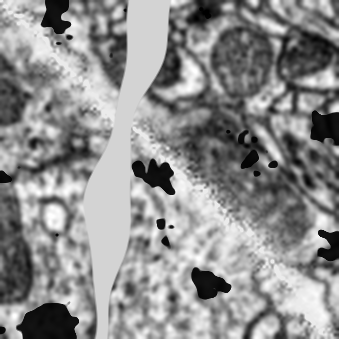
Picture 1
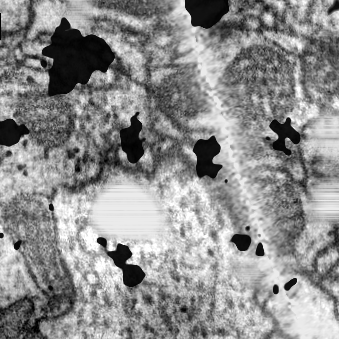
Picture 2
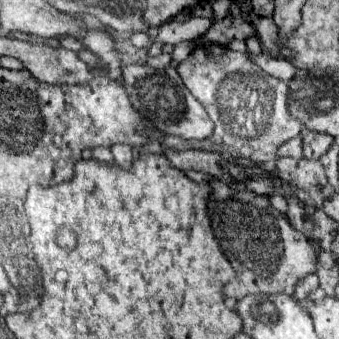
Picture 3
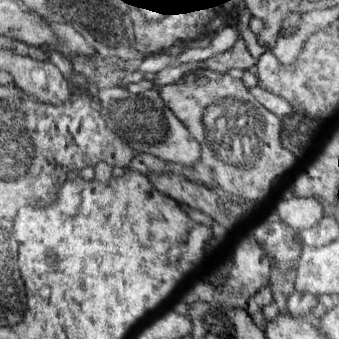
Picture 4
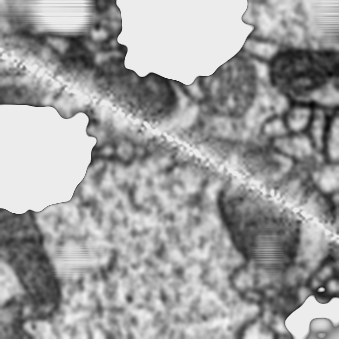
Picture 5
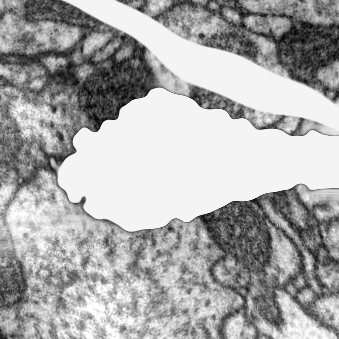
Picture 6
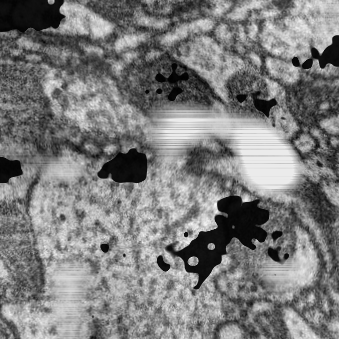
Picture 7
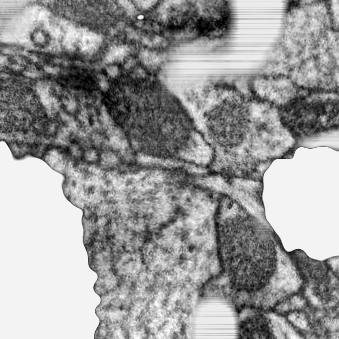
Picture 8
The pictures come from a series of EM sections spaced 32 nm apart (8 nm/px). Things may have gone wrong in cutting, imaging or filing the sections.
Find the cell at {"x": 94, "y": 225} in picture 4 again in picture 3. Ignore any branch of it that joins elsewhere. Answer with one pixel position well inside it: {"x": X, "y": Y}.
{"x": 133, "y": 310}

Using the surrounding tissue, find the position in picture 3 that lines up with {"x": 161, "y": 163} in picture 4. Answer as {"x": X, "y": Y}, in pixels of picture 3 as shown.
{"x": 180, "y": 143}

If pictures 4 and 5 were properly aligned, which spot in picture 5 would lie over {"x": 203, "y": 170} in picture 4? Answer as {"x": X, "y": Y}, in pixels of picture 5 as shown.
{"x": 198, "y": 126}

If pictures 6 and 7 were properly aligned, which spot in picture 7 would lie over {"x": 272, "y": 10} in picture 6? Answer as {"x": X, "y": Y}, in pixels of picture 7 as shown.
{"x": 287, "y": 56}

